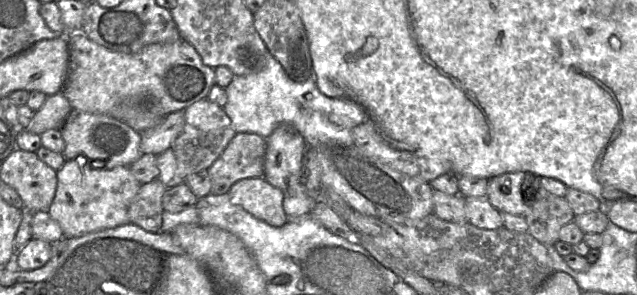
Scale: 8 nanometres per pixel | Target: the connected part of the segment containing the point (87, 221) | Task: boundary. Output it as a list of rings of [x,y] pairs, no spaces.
[[[88,159],[66,160],[57,170],[57,180],[55,197],[48,212],[61,226],[64,237],[79,237],[130,223],[129,206],[143,185],[129,167],[96,169]]]

